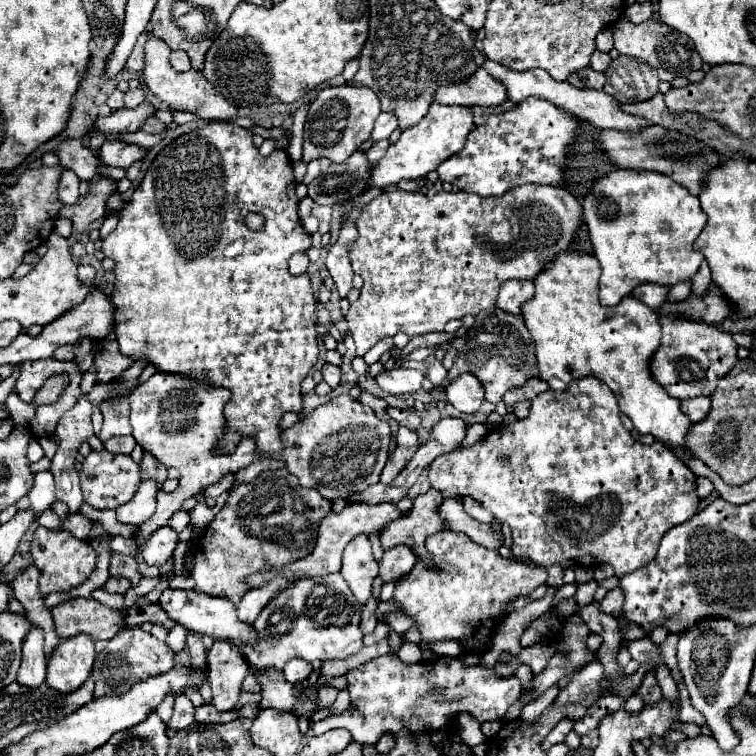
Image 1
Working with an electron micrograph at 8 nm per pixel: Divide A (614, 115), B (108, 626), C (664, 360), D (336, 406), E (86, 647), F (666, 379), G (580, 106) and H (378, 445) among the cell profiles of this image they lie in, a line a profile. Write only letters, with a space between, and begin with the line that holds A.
A G
B
C F
D H
E

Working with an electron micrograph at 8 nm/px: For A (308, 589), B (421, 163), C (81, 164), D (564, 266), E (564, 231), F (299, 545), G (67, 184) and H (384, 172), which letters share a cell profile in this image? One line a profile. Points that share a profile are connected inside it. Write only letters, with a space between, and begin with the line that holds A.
A
B H
C
D
E
F
G

